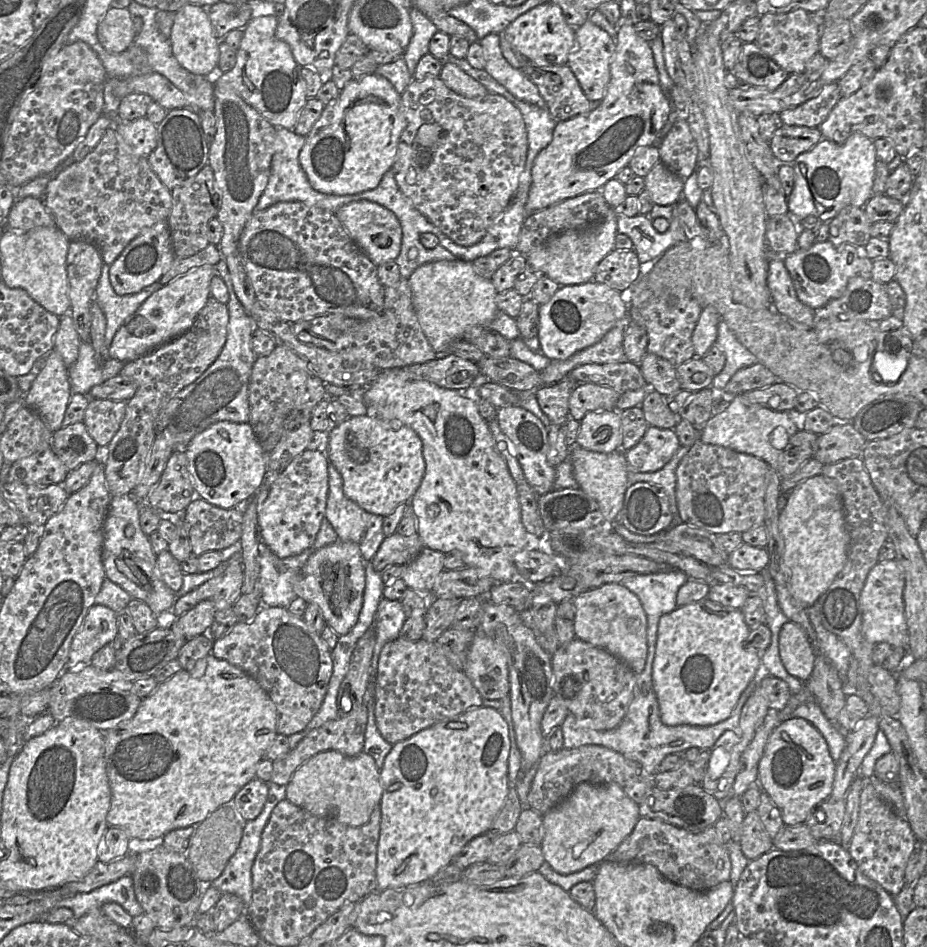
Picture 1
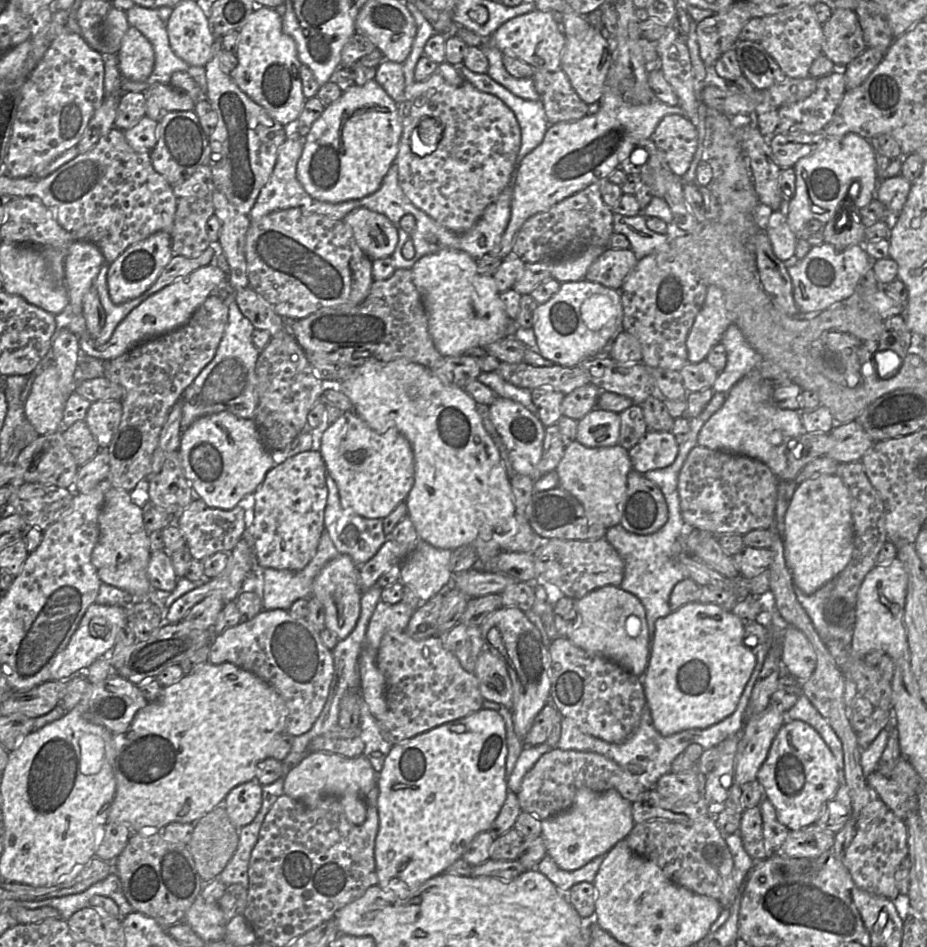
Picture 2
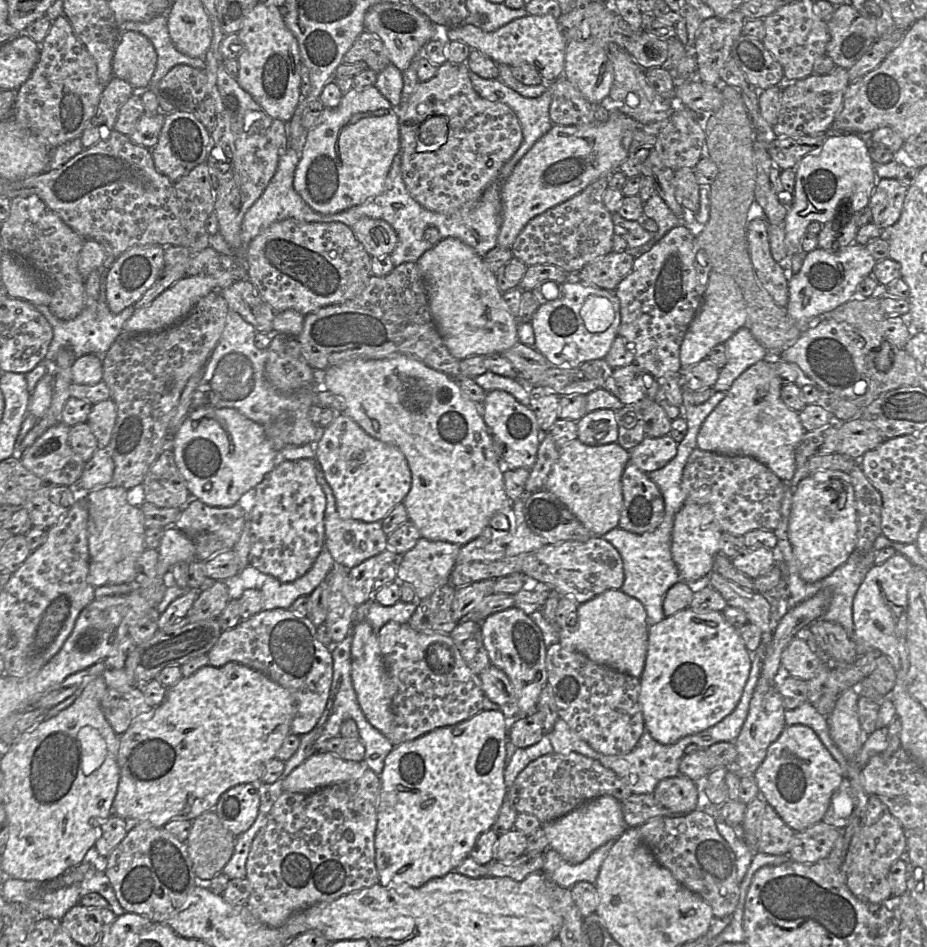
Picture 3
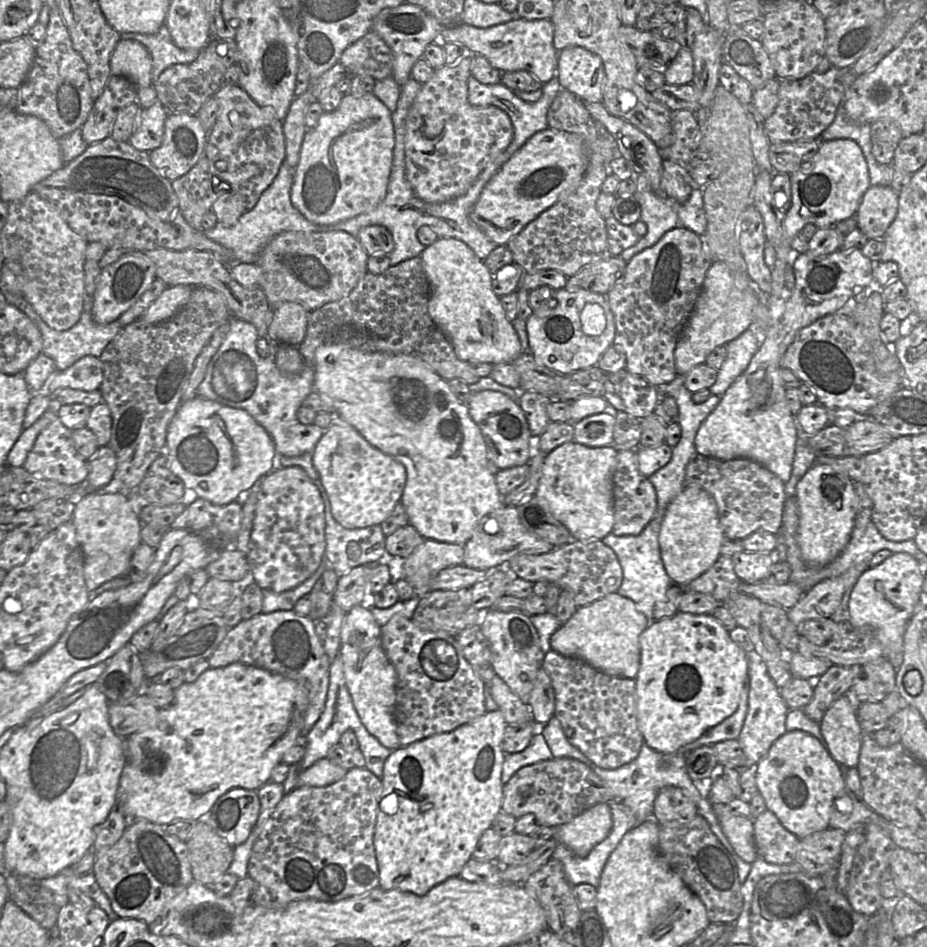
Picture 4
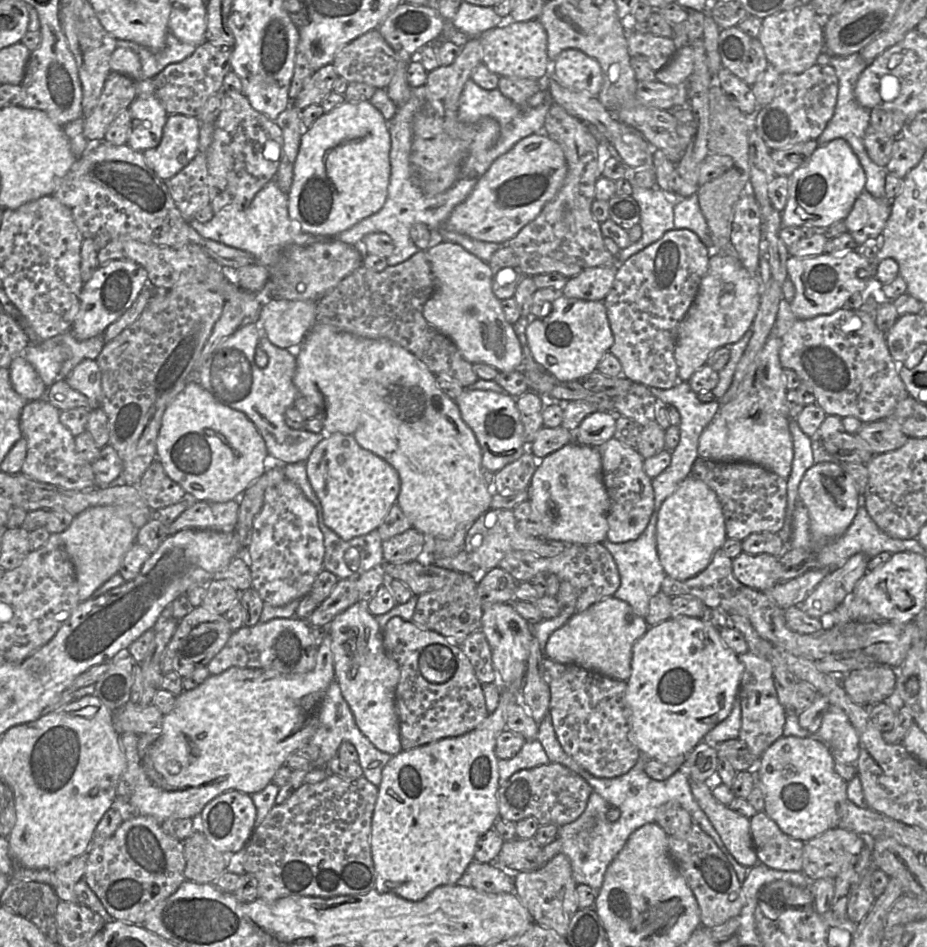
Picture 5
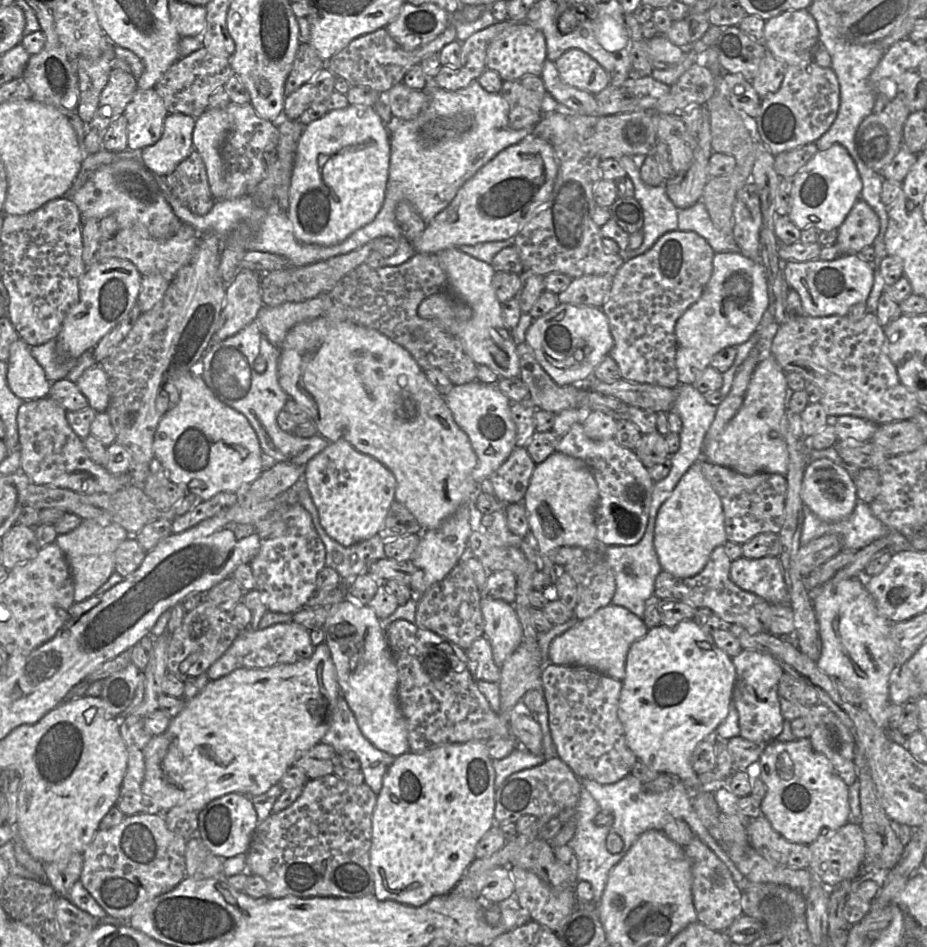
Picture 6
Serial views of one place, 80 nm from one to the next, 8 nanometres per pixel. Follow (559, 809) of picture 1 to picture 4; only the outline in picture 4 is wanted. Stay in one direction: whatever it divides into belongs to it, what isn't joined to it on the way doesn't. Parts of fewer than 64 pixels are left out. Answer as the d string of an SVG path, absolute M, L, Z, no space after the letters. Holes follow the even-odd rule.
M597 803L570 822L554 828L554 839L585 858L602 842L612 828L612 815L608 803Z

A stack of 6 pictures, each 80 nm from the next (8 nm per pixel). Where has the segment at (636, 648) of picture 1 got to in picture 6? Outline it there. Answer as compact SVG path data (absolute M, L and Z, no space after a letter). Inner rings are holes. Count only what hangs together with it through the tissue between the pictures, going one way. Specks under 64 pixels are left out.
M610 603L555 637L549 646L549 660L555 665L586 667L622 682L629 648L648 630L642 618L625 607Z

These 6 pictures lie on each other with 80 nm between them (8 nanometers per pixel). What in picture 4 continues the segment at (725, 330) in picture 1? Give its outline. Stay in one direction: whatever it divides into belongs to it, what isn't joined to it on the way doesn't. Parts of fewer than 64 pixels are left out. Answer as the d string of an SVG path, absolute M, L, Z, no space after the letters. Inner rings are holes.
M750 329L745 330L725 345L727 356L718 370L715 383L709 388L712 395L722 396L725 393L746 370L759 346L756 336Z

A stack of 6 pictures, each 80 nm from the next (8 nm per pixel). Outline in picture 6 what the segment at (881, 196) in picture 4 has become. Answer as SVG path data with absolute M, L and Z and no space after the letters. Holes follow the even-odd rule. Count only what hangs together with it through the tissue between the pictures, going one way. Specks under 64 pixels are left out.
M860 198L838 228L836 244L839 245L841 254L860 254L862 249L873 245L880 227L877 213Z

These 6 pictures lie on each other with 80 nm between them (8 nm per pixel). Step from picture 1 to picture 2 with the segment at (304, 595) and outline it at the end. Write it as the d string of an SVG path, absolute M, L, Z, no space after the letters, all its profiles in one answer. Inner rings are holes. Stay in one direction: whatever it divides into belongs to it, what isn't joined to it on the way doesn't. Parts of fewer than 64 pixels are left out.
M339 554L329 561L314 579L312 596L323 604L325 626L334 632L339 640L345 639L358 621L362 593L359 586L359 566L346 554Z

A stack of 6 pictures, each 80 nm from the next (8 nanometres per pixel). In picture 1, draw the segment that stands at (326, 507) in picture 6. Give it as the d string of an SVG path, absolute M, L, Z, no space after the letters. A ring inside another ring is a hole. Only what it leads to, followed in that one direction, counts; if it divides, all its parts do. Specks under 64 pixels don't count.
M375 416L348 417L328 433L326 455L343 480L343 492L363 510L388 516L401 503L409 503L425 474L422 442L419 436L399 420L384 420Z

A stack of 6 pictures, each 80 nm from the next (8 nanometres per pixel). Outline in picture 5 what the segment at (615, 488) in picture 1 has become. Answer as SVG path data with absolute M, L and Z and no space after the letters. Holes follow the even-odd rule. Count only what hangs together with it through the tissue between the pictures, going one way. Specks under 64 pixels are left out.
M572 441L538 460L538 466L527 491L528 500L540 515L540 521L544 527L542 535L544 539L559 540L567 544L593 544L602 543L607 538L610 498L603 481L602 459L597 447L585 446Z

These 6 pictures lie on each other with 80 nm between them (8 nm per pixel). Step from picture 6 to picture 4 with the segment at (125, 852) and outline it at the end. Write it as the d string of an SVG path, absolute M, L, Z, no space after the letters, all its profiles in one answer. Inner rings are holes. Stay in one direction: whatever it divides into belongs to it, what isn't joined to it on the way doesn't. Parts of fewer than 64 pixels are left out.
M135 820L115 844L97 851L92 873L120 918L141 920L149 928L166 917L167 905L194 881L186 842L147 820Z

